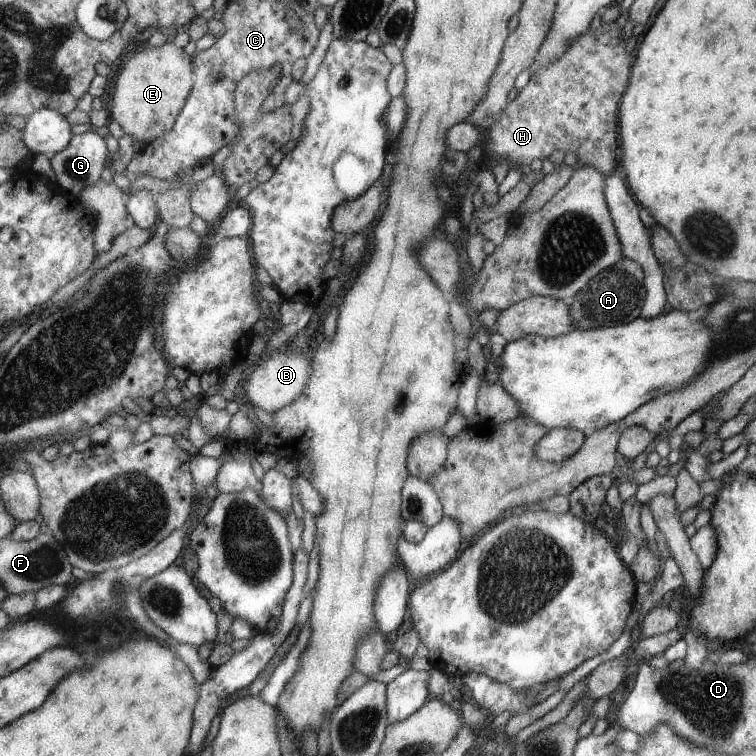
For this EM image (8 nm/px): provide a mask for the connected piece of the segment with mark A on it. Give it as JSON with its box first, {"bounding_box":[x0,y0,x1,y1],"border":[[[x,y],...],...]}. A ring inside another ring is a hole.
{"bounding_box":[570,258,647,330],"border":[[[623,258],[612,269],[592,278],[590,284],[576,294],[570,304],[574,329],[594,330],[598,328],[626,325],[640,317],[643,311],[647,288],[644,287],[643,267],[634,260]]]}

